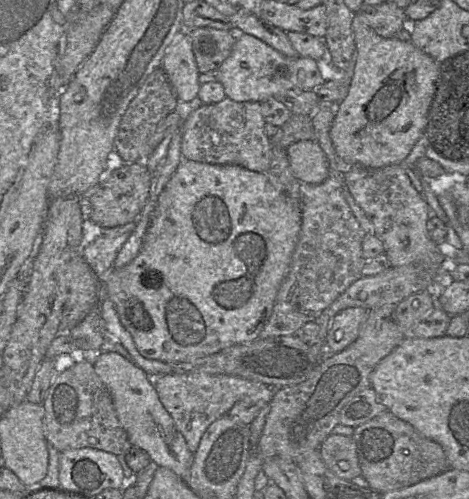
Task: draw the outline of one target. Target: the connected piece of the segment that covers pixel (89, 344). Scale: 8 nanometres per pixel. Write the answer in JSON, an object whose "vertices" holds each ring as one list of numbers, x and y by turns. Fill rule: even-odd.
{"vertices":[[100,304,71,329,71,336,77,339,80,349,52,359,56,375,83,361,94,365,102,354,109,352,118,353,127,360,133,361,133,358,122,347,103,337,100,332]]}

